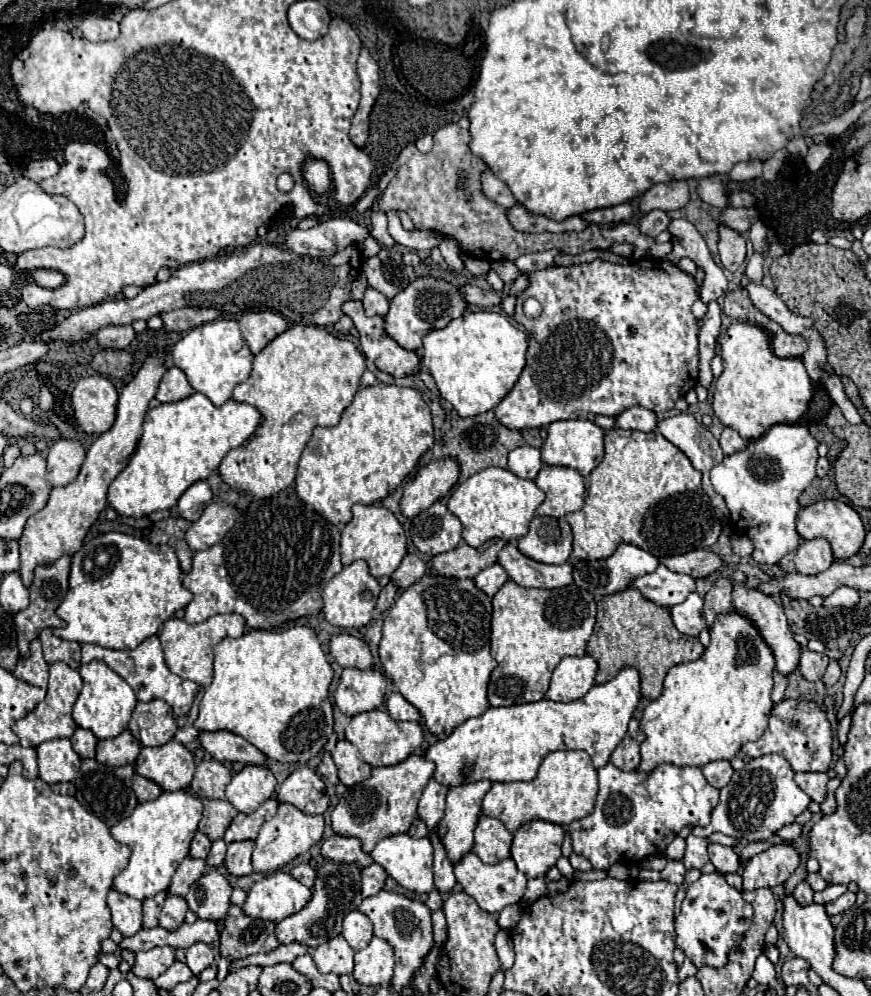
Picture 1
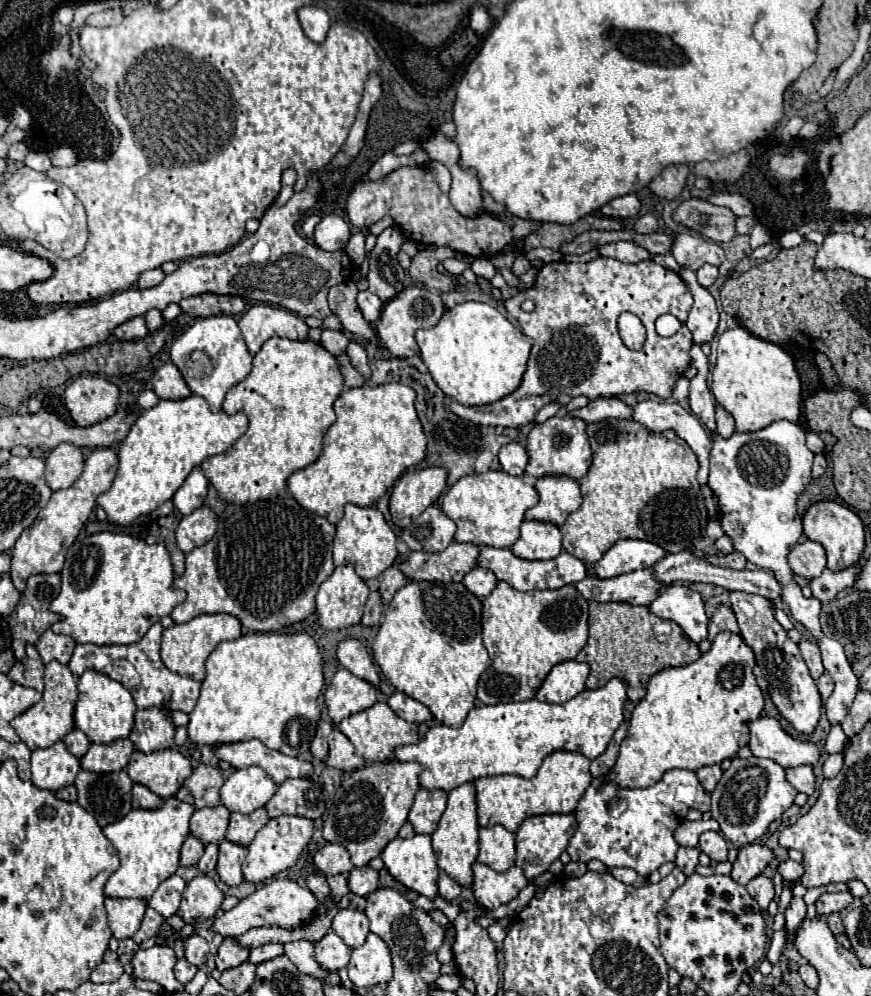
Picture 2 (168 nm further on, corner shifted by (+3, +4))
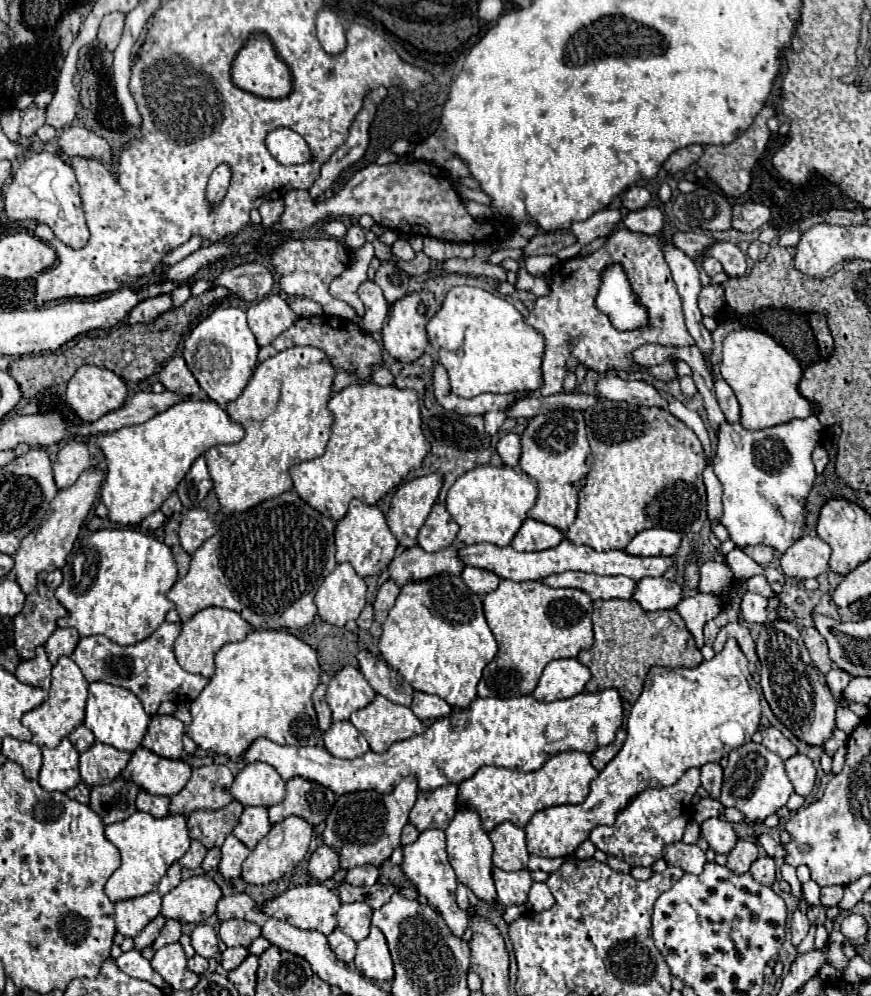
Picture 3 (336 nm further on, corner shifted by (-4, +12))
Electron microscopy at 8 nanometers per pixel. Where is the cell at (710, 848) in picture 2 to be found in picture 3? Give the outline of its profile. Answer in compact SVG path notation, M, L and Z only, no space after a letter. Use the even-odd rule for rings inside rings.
M710 818L702 824L702 836L716 854L728 854L736 846L736 832L730 822L722 818Z

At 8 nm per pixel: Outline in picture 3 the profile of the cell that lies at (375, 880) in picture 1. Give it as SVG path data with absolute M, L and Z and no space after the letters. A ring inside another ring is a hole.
M366 864L366 866L356 866L348 870L346 882L352 886L372 886L378 882L378 876L380 876L380 868Z

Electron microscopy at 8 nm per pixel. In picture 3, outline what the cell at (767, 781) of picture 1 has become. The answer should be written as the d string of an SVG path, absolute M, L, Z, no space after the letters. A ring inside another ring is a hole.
M748 742L728 754L728 766L724 768L724 786L718 800L724 804L724 808L738 808L744 814L746 824L764 822L770 814L786 806L792 792L794 788L786 776L784 760L762 744Z

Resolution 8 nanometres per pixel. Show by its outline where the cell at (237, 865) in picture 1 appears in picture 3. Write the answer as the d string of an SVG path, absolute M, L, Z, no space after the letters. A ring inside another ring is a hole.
M228 836L226 842L222 844L222 860L220 860L220 874L224 878L238 878L242 872L242 862L246 860L246 856L250 854L250 850L236 838L236 836Z

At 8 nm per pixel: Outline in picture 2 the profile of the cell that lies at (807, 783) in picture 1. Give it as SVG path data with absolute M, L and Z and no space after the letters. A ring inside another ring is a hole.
M811 766L787 768L787 770L785 770L785 778L787 778L787 782L789 782L797 792L803 792L803 794L811 796L813 790L815 790L815 776L813 776Z

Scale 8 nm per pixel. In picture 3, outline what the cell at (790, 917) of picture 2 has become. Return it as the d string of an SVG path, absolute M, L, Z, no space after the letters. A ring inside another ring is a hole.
M796 910L796 912L792 914L792 920L790 920L790 932L792 932L792 944L794 944L794 946L798 946L798 944L804 940L808 928L810 928L810 920L806 918L804 912Z

